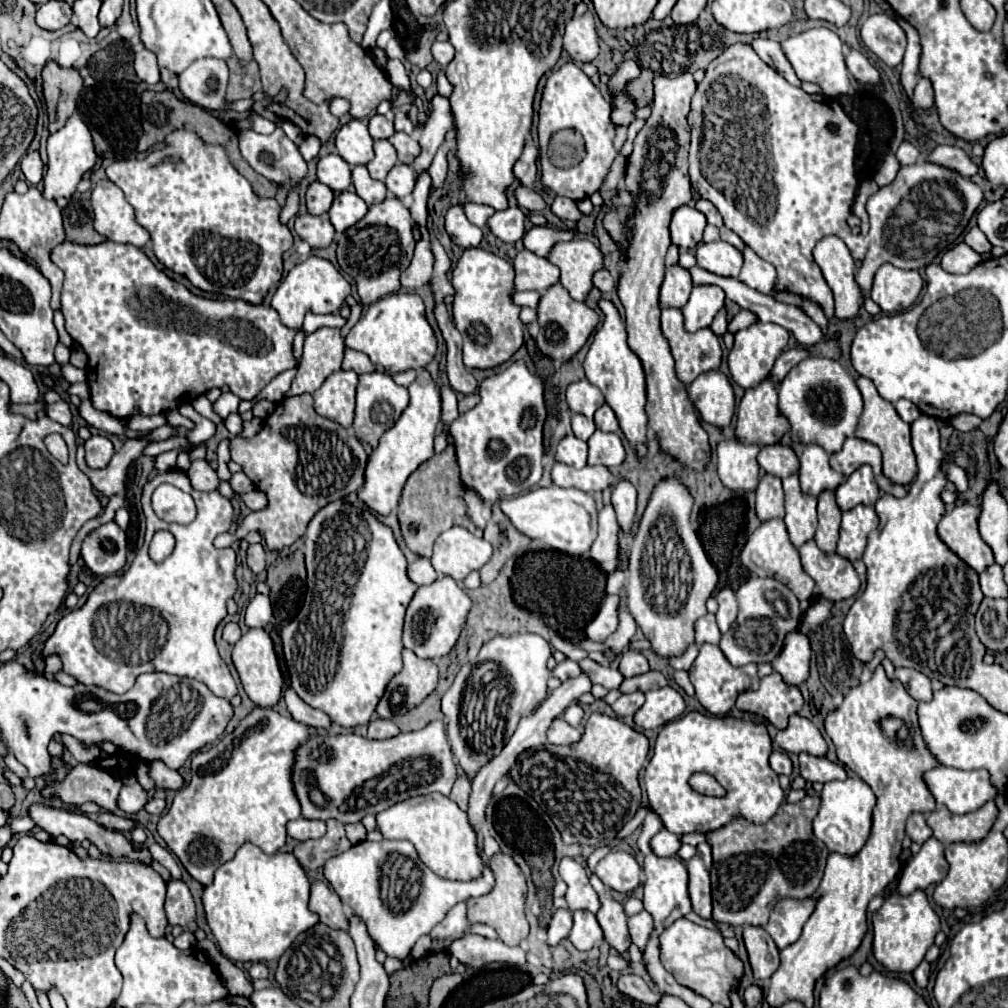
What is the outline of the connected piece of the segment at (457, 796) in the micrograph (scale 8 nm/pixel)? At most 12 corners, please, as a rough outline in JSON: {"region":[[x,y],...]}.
{"region":[[465,777],[455,781],[451,797],[463,811],[469,807],[471,783]]}

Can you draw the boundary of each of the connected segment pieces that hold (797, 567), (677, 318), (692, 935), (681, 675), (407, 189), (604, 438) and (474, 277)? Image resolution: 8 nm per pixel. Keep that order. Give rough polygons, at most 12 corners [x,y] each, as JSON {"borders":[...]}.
{"borders":[[[783,519],[765,521],[741,565],[787,585],[803,611],[815,581],[803,571]],[[679,309],[661,311],[661,331],[689,385],[719,369],[723,353],[711,329],[685,333]],[[677,919],[661,963],[697,995],[731,1007],[743,963],[719,931]],[[675,671],[677,683],[689,697],[693,693],[693,685],[687,677],[687,671]],[[397,163],[385,185],[399,199],[411,195],[417,173]],[[615,433],[589,437],[589,465],[615,467],[625,449]],[[465,249],[453,269],[453,323],[467,369],[523,345],[513,265]]]}

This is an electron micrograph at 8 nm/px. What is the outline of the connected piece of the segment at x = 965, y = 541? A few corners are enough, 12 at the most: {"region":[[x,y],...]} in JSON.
{"region":[[963,503],[939,521],[939,539],[971,569],[993,561],[977,529],[979,507]]}

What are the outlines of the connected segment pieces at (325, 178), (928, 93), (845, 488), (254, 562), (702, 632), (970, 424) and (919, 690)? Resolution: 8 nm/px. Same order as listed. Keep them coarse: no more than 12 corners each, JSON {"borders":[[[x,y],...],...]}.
{"borders":[[[339,155],[317,163],[317,179],[335,193],[351,185],[351,169]],[[927,79],[917,81],[911,103],[923,111],[933,105]],[[861,465],[835,491],[841,511],[875,505],[879,487]],[[249,545],[247,565],[259,575],[265,569],[265,549]],[[713,613],[697,619],[695,641],[717,645],[721,631]],[[959,413],[949,423],[959,431],[979,427],[981,419],[971,413]],[[895,669],[915,701],[931,701],[931,681],[915,669]]]}

